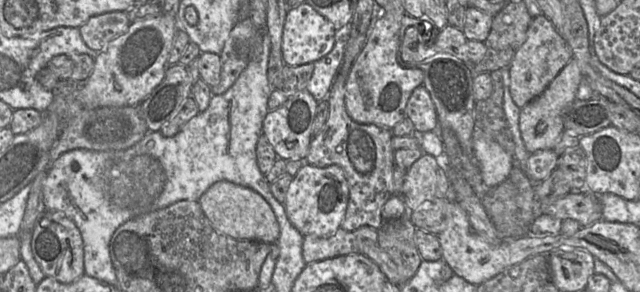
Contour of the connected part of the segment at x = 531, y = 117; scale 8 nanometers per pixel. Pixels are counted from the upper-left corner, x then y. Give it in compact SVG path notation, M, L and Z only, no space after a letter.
M572 58L534 100L520 108L519 129L529 153L539 150L554 150L564 128L564 111L576 100L576 92L583 75L577 61Z

